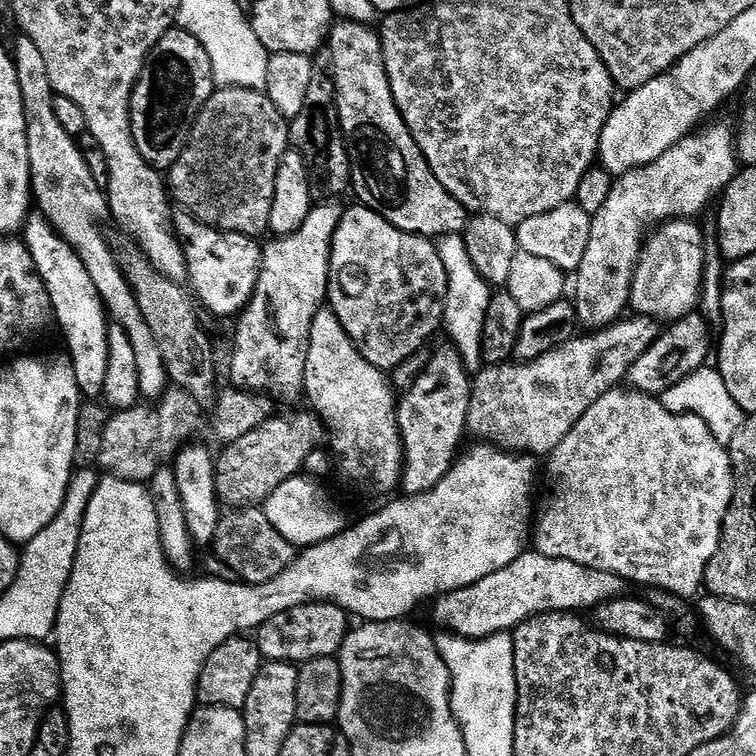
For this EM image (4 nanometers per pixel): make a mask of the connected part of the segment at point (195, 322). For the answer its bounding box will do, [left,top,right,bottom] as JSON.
[122,251,216,401]

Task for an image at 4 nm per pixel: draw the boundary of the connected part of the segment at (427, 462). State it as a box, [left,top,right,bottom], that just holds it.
[397,346,473,496]

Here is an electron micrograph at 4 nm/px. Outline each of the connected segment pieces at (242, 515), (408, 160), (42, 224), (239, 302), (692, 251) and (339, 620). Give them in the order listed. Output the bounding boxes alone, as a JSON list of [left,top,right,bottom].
[[210,506,294,584],[326,21,470,238],[22,215,110,399],[185,233,261,317],[629,218,707,322],[254,602,350,665]]

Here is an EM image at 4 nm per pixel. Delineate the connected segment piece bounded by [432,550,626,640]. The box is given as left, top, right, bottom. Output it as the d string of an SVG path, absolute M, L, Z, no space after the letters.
M525 550L522 555L518 558L514 558L514 562L510 562L510 566L502 566L502 570L494 570L494 574L486 574L486 578L482 578L478 582L474 582L470 586L465 588L459 588L453 592L446 592L437 597L435 597L434 605L436 604L436 609L433 610L432 616L441 624L441 629L447 630L449 633L455 634L457 636L465 636L468 640L481 640L487 636L493 636L499 632L511 633L520 624L526 623L528 620L532 619L533 616L540 616L546 612L584 612L586 608L589 610L595 609L597 605L603 604L616 597L621 597L624 593L624 587L626 587L626 581L624 578L620 577L614 572L602 570L602 569L592 569L591 567L582 566L578 562L570 562L569 560L563 560L562 558L550 558L546 554L535 550Z

